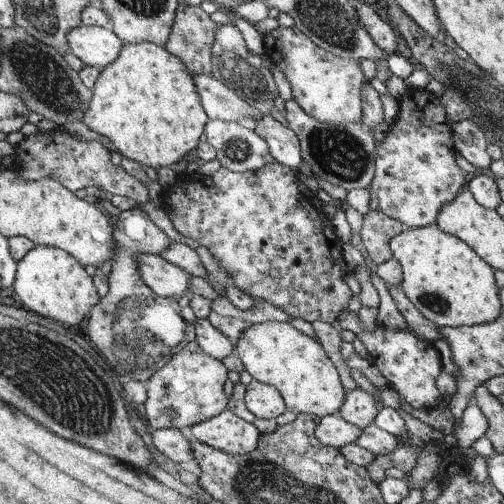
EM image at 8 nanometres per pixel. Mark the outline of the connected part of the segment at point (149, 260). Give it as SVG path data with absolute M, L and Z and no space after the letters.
M138 253L135 261L142 280L159 297L174 297L184 302L191 296L187 291L191 276L162 255Z

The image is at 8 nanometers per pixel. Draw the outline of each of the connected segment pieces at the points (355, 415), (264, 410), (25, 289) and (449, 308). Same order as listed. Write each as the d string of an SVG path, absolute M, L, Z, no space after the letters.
M361 387L349 390L344 406L339 410L342 418L359 429L375 422L378 414L376 398Z
M252 379L247 385L245 402L256 418L278 418L288 411L283 395L272 385Z
M35 246L18 262L12 290L20 296L26 310L52 318L56 324L82 324L82 318L101 299L88 272L72 254L53 246Z
M438 225L425 226L415 229L406 229L404 232L397 234L389 242L393 258L396 259L403 270L403 281L400 284L402 290L406 293L410 302L416 305L416 308L426 317L430 322L434 322L438 327L461 327L470 325L479 325L494 322L501 313L501 300L499 297L500 287L497 285L495 279L495 269L493 269L487 262L484 262L463 240L457 236L444 232Z

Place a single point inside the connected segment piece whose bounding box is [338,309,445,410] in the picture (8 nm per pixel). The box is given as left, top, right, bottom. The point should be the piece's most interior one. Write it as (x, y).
(411, 366)

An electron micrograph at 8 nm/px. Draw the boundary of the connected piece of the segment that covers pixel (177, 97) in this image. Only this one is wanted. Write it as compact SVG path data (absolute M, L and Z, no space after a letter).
M153 42L124 43L116 60L99 72L93 91L90 109L80 121L106 136L120 154L154 169L172 166L196 149L210 120L202 106L197 84L183 59Z

